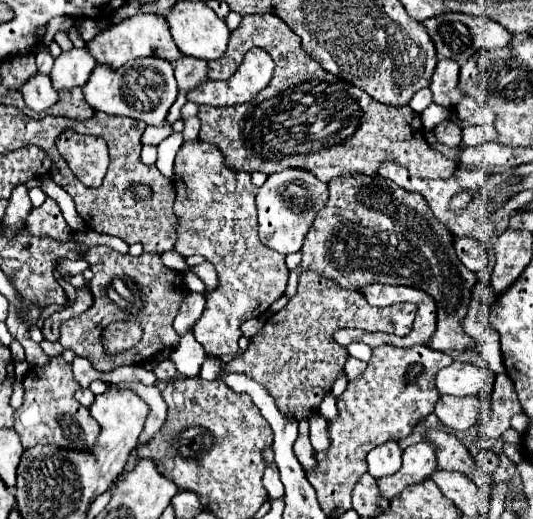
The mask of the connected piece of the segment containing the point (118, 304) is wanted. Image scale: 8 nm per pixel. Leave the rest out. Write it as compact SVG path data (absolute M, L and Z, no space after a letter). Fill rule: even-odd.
M99 245L93 247L83 259L89 261L89 269L95 275L89 281L95 303L83 315L73 317L61 325L59 343L65 349L73 349L79 357L89 359L97 371L113 371L121 365L145 363L145 359L157 355L161 347L173 347L179 343L179 335L173 331L173 319L179 311L181 299L185 297L185 285L179 275L173 277L173 269L163 267L159 255L153 253L143 253L141 257L121 255L111 247ZM117 319L139 319L143 323L145 335L133 349L111 357L105 355L101 347L101 331L103 327L107 327Z

